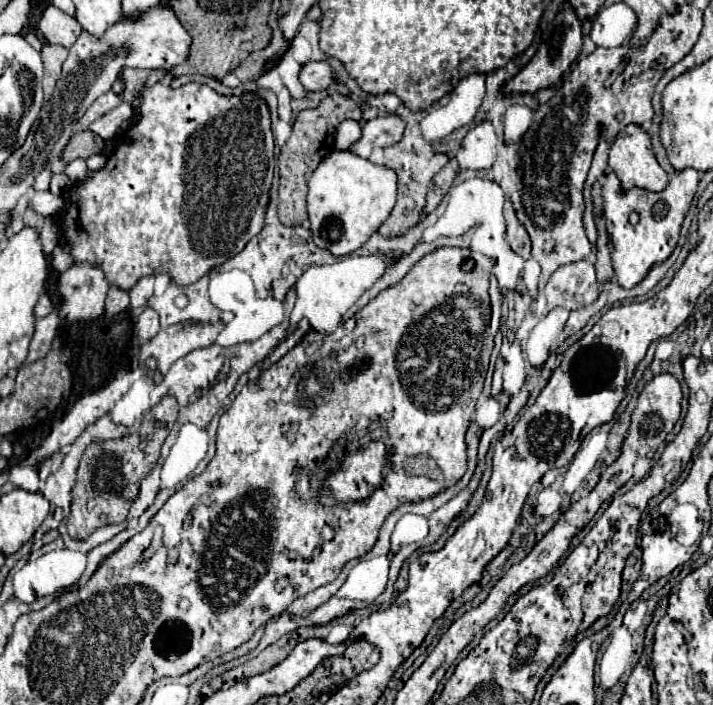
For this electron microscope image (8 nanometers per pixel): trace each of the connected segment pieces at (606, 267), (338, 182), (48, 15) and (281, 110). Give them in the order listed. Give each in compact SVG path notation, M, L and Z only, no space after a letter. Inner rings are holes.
M598 216L596 218L596 228L598 228L598 242L596 242L596 278L600 282L608 282L614 276L614 268L612 268L612 260L610 260L610 248L608 248L608 234L604 228L604 218Z
M334 150L322 158L320 166L312 172L308 180L308 214L310 214L310 232L316 246L330 250L334 256L346 256L356 252L390 216L396 202L396 172L386 166L378 166L350 150Z
M56 6L46 8L46 12L42 14L38 22L38 30L50 44L60 44L64 48L70 48L82 32L76 18L64 14Z
M282 88L278 92L278 116L286 122L290 122L290 100L292 100L292 96L290 96L288 88Z

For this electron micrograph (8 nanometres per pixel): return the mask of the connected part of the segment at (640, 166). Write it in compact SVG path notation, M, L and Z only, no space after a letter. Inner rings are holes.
M628 124L624 130L620 130L620 134L616 136L616 140L610 148L608 166L620 178L622 190L644 188L650 192L662 192L668 186L668 174L656 162L656 156L652 152L652 144L650 144L650 136L638 124Z

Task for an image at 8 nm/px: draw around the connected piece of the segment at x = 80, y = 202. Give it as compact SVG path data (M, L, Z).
M156 82L154 86L146 88L140 104L140 114L136 122L128 128L124 144L120 144L120 148L114 152L114 156L110 156L110 160L102 170L88 172L88 178L84 182L72 186L66 192L66 198L70 204L68 204L68 210L60 216L62 236L72 246L74 262L90 262L98 266L106 274L110 286L120 286L122 290L130 290L142 276L162 274L162 272L168 272L176 284L188 286L188 284L194 284L198 278L206 276L212 268L218 268L228 258L236 256L248 244L248 240L262 230L266 206L268 206L268 192L272 186L272 172L274 172L274 136L270 132L270 108L266 100L260 96L260 92L224 96L214 92L208 84L200 84L200 82L190 82L180 88L170 88L168 84Z

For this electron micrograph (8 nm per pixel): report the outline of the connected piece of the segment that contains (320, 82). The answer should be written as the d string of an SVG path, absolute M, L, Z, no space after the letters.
M306 62L300 70L300 82L308 92L326 90L332 82L332 68L328 62Z

